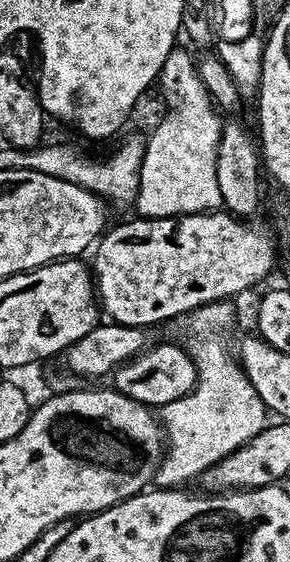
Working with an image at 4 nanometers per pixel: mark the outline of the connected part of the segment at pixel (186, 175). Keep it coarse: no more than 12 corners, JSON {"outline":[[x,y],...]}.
{"outline":[[194,56],[157,79],[169,109],[145,140],[141,218],[222,207],[223,120]]}

